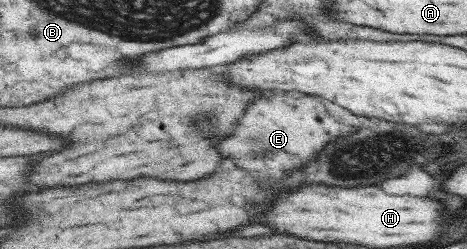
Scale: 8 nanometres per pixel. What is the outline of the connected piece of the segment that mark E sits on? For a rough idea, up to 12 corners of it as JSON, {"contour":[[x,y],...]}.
{"contour":[[266,91],[222,155],[254,175],[304,165],[359,129],[320,97]]}

